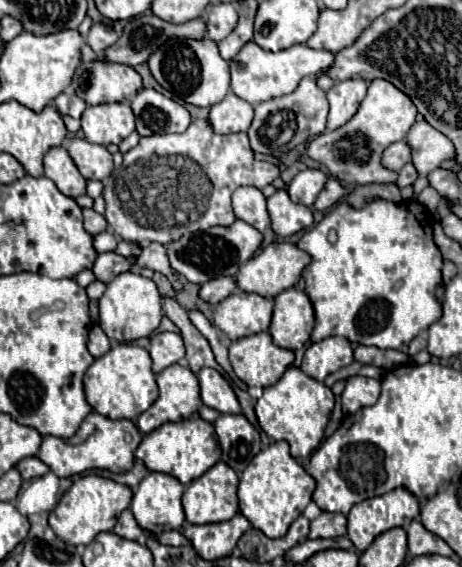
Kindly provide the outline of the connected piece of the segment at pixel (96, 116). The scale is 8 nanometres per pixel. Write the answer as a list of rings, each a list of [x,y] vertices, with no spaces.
[[[106,103],[86,107],[82,113],[82,131],[86,141],[98,145],[120,145],[134,131],[134,115],[128,103]]]

